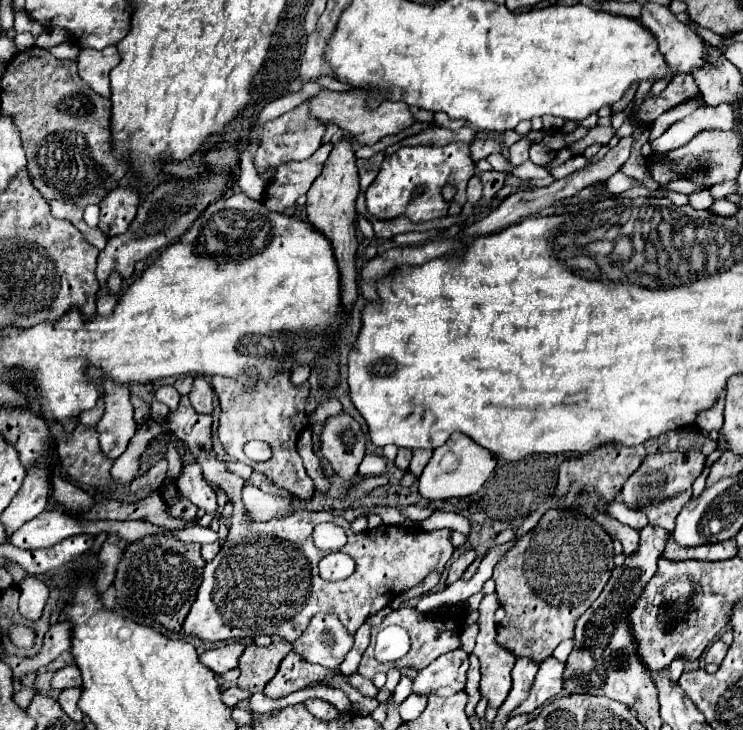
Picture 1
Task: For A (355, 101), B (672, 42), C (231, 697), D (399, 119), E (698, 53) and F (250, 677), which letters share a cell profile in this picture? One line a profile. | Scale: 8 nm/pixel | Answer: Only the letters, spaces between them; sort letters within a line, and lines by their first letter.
A D
B E
C
F

